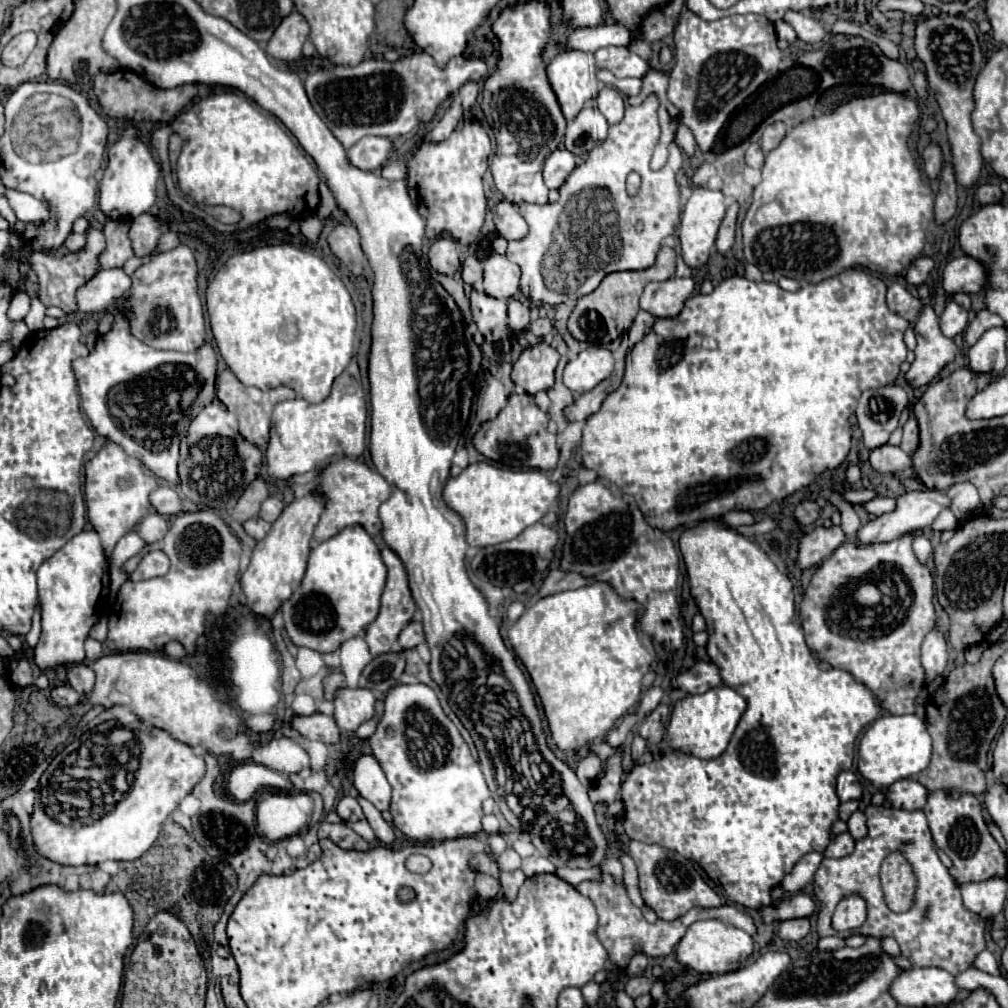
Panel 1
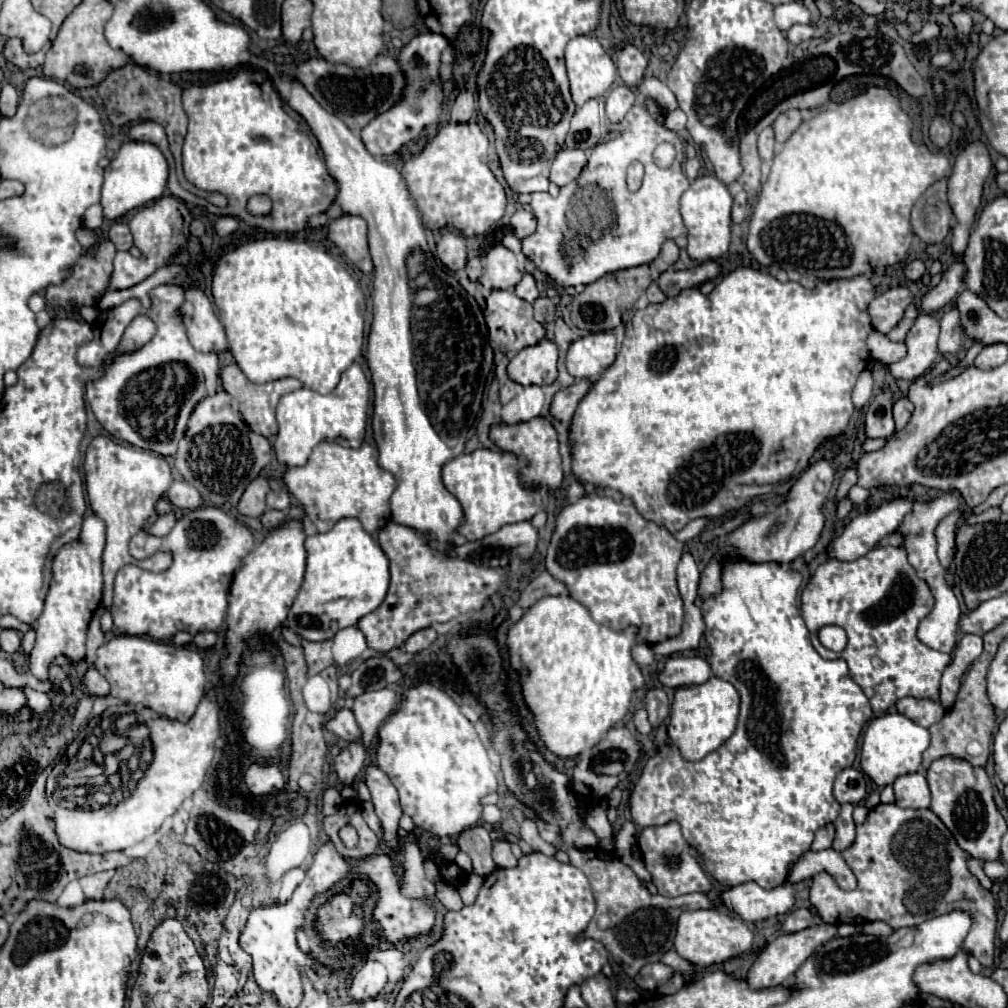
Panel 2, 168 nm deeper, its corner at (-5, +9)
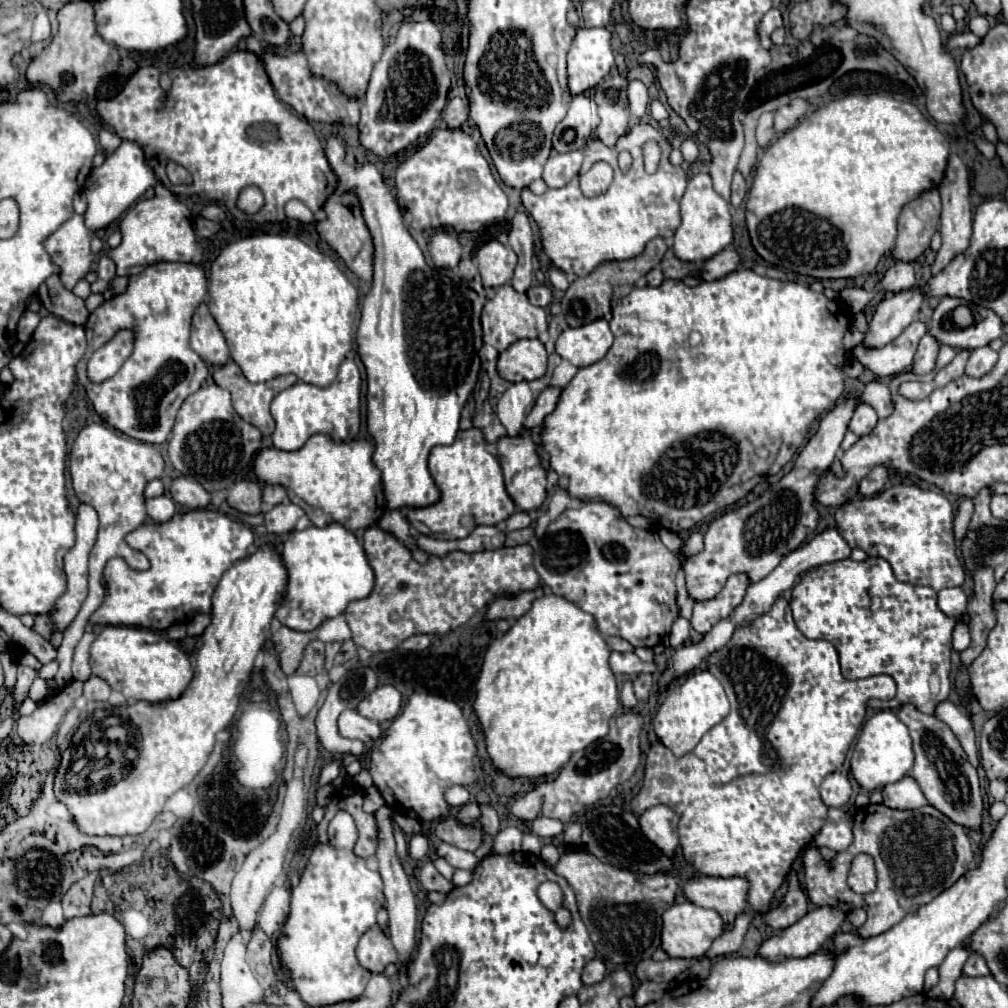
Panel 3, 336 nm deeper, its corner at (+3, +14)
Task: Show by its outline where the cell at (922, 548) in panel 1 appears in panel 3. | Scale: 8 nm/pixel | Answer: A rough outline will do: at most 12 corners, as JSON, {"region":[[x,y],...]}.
{"region":[[916,484],[836,510],[896,580],[962,586],[950,500]]}

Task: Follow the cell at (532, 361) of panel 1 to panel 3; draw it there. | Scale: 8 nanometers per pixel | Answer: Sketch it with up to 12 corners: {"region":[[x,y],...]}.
{"region":[[518,340],[500,352],[498,374],[530,382],[546,372],[546,348]]}

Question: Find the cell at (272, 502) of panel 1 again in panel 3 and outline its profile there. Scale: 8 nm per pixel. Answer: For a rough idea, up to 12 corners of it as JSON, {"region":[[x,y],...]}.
{"region":[[368,440],[262,448],[264,502],[354,532],[386,510]]}

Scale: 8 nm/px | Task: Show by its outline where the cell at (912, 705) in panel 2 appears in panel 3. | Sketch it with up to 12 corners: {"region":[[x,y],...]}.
{"region":[[910,704],[898,710],[928,804],[982,824],[976,768],[954,732]]}

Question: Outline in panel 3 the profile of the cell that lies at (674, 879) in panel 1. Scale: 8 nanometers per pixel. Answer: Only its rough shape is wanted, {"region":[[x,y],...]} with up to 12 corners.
{"region":[[668,806],[640,814],[640,828],[666,856],[680,816]]}

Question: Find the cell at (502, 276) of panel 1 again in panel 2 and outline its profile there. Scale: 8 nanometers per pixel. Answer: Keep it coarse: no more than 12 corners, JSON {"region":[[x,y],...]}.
{"region":[[504,245],[486,255],[484,275],[494,289],[514,289],[527,258]]}

